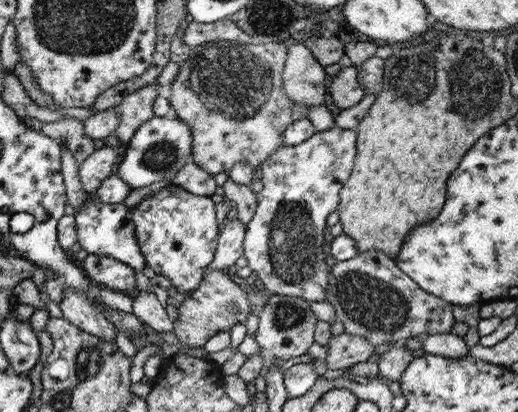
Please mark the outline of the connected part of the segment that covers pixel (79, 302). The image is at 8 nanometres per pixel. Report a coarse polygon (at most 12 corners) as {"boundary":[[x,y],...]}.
{"boundary":[[63,289],[65,320],[101,338],[117,340],[114,327],[83,293]]}

